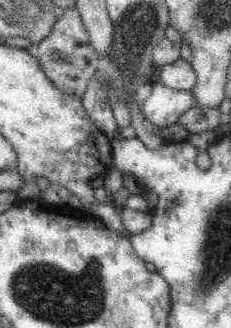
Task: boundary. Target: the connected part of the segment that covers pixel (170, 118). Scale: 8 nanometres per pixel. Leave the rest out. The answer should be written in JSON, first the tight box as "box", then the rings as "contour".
{"box":[142,82,196,128],"contour":[[[160,82],[153,84],[142,103],[145,117],[159,128],[178,123],[186,111],[195,106],[196,97],[192,90],[173,89]]]}

